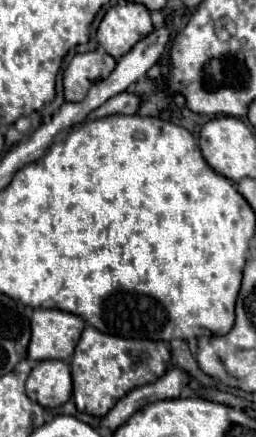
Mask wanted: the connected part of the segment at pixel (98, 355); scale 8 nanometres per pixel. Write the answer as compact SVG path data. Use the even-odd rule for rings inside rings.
M85 327L73 359L71 359L71 375L73 375L73 397L79 411L103 417L107 411L131 389L157 381L165 375L169 367L171 351L161 341L149 339L123 339L115 335L107 335L97 331L95 327ZM81 395L85 403L81 405Z

